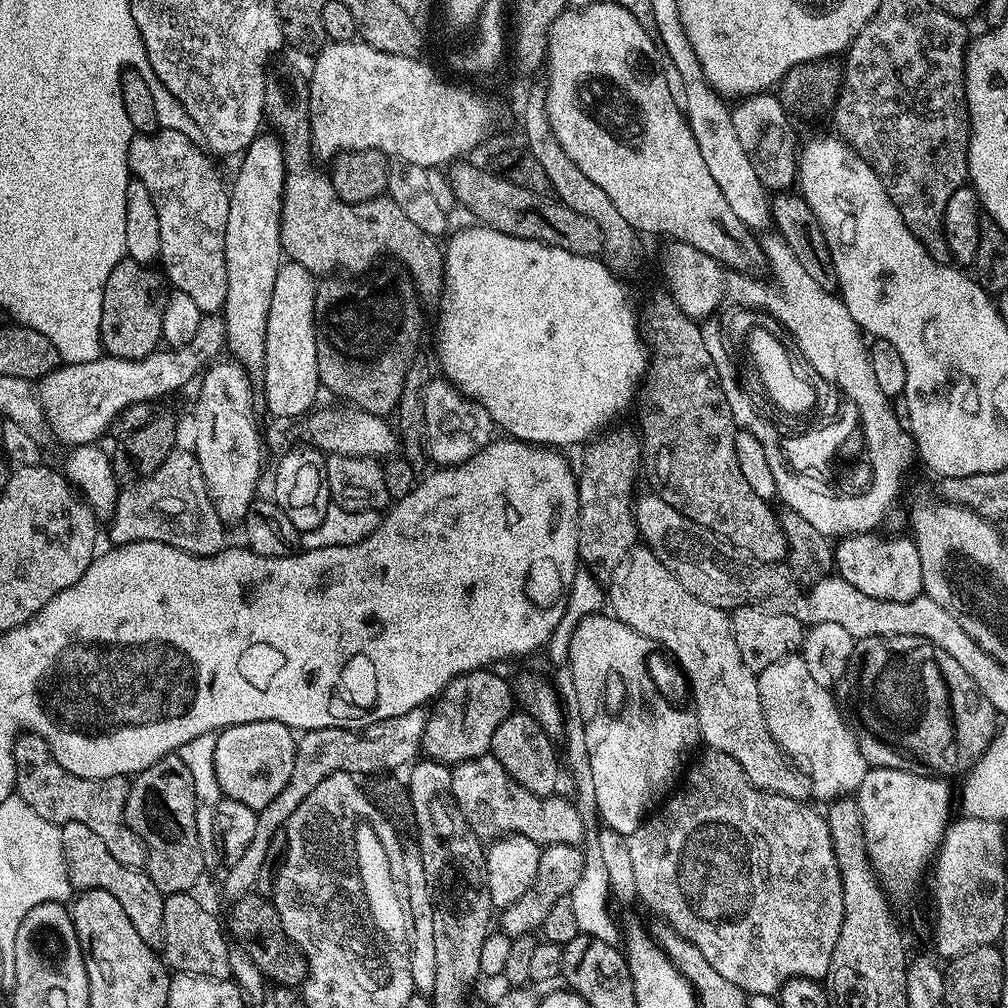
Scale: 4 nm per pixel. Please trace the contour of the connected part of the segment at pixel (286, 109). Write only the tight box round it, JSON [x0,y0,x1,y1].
[264,75,444,301]

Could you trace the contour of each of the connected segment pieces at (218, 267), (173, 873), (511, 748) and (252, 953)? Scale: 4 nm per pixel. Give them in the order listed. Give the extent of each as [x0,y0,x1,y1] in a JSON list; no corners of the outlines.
[[128,128,229,314],[124,754,206,896],[490,710,560,796],[226,894,308,989]]

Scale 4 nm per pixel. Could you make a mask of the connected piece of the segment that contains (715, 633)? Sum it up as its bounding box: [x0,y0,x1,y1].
[606,546,810,801]

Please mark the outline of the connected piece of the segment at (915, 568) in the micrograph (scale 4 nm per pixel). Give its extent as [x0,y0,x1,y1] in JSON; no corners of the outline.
[834,531,922,602]

